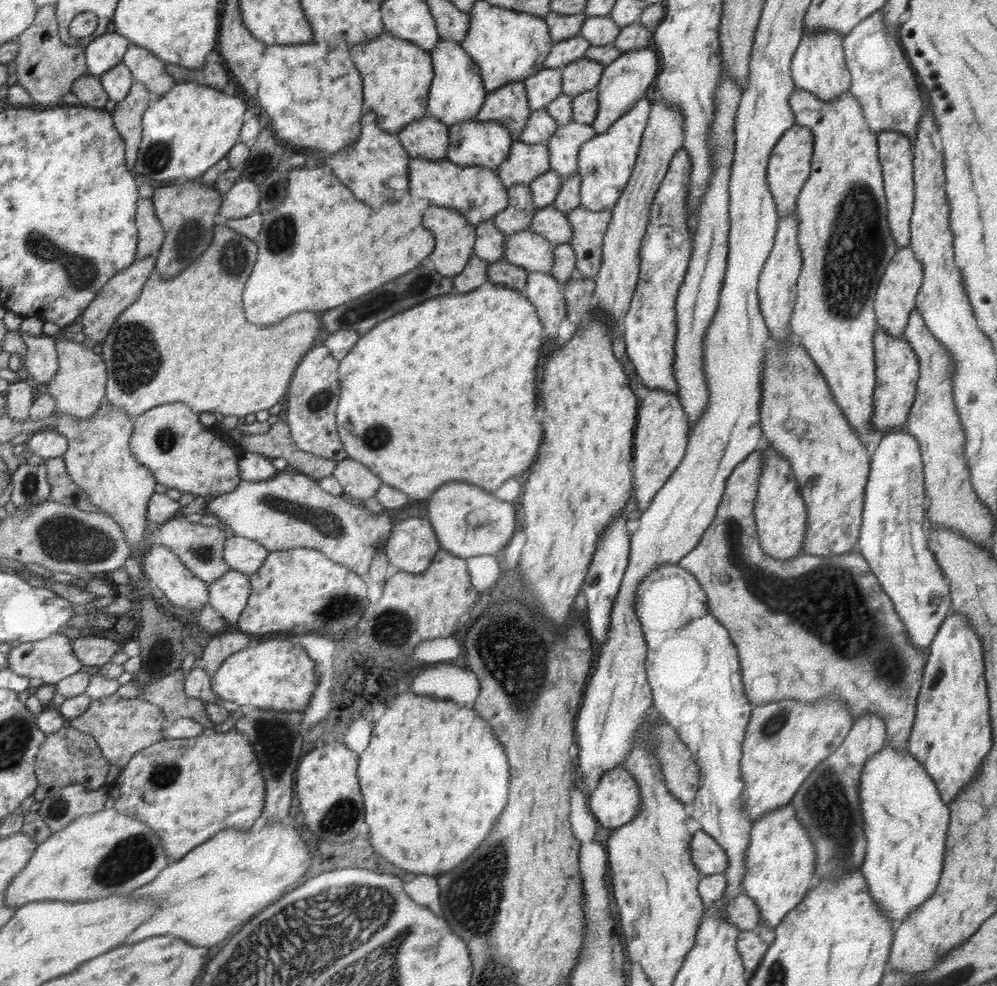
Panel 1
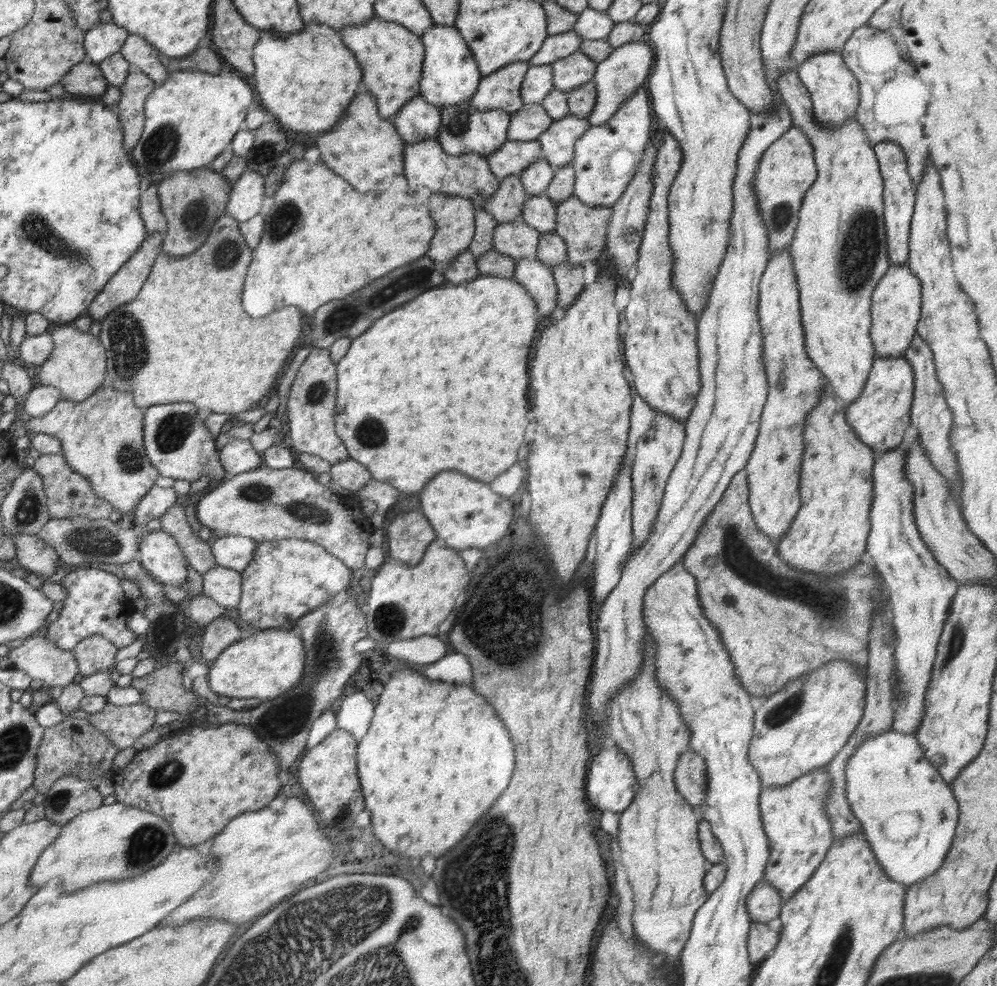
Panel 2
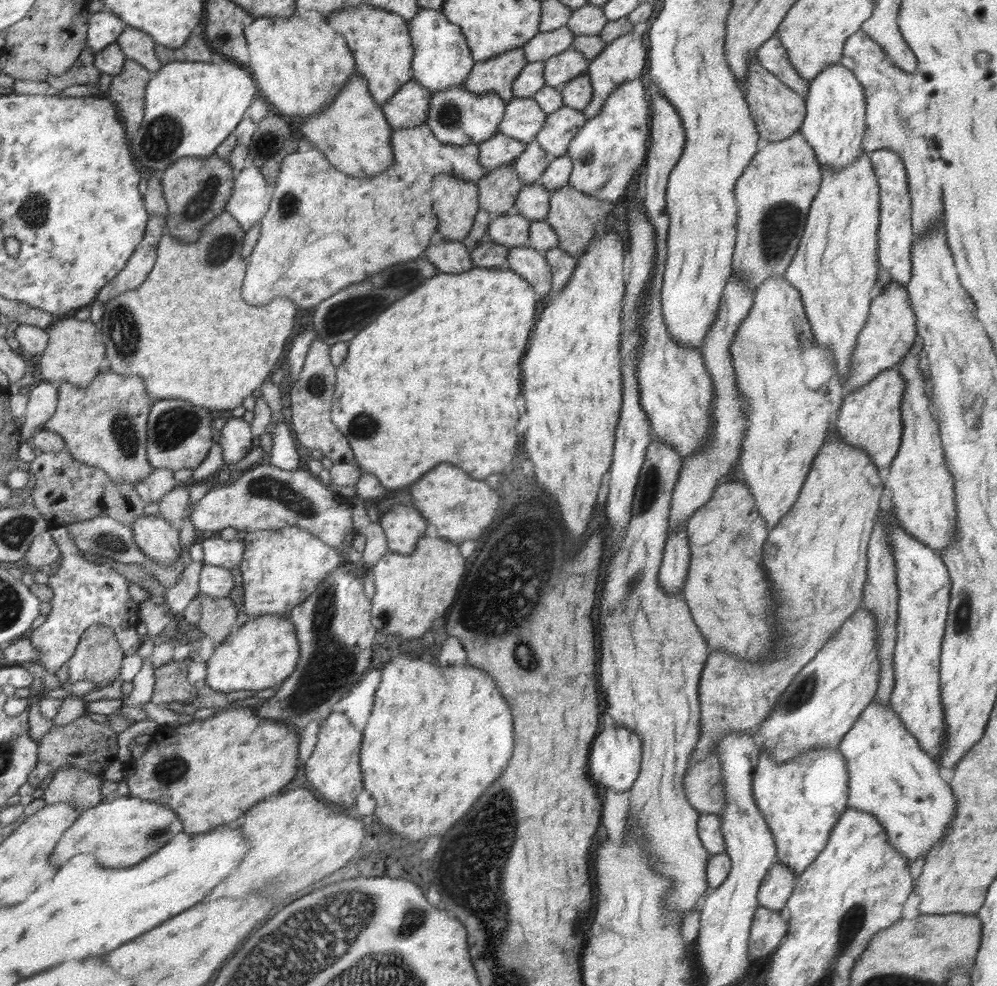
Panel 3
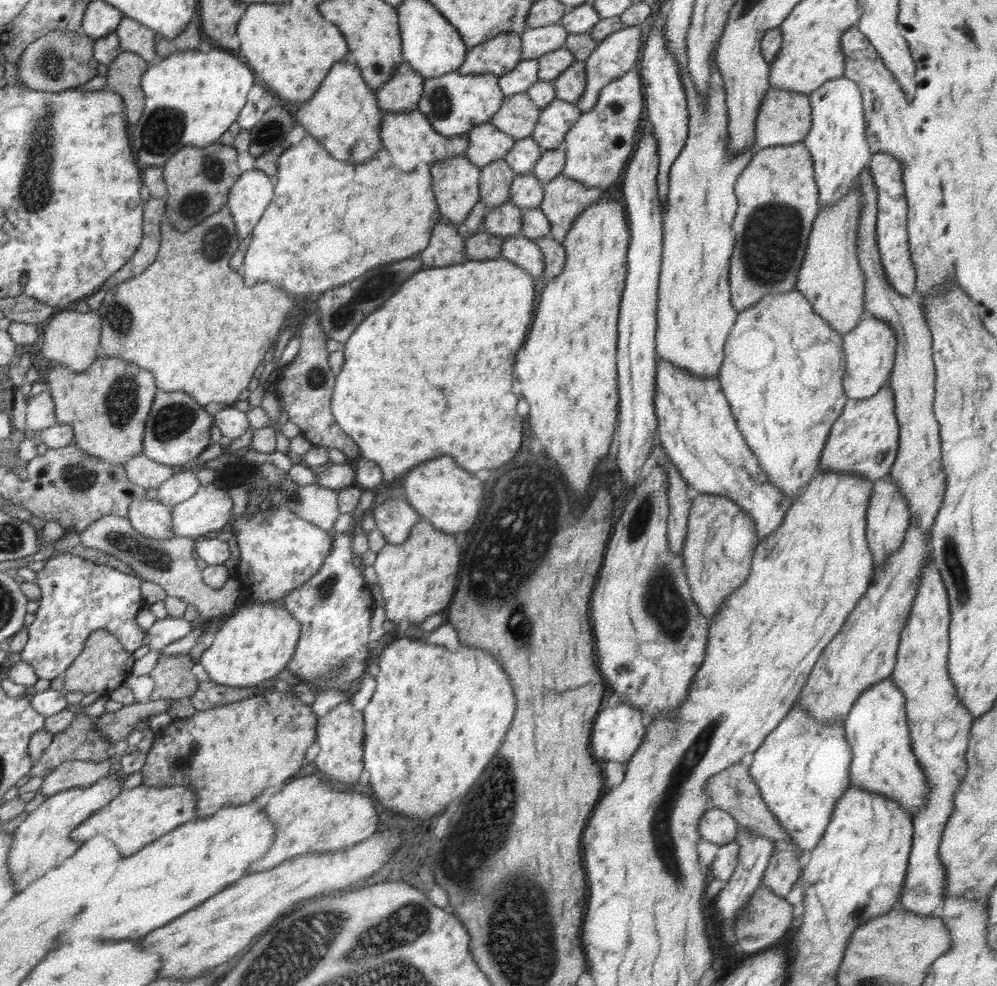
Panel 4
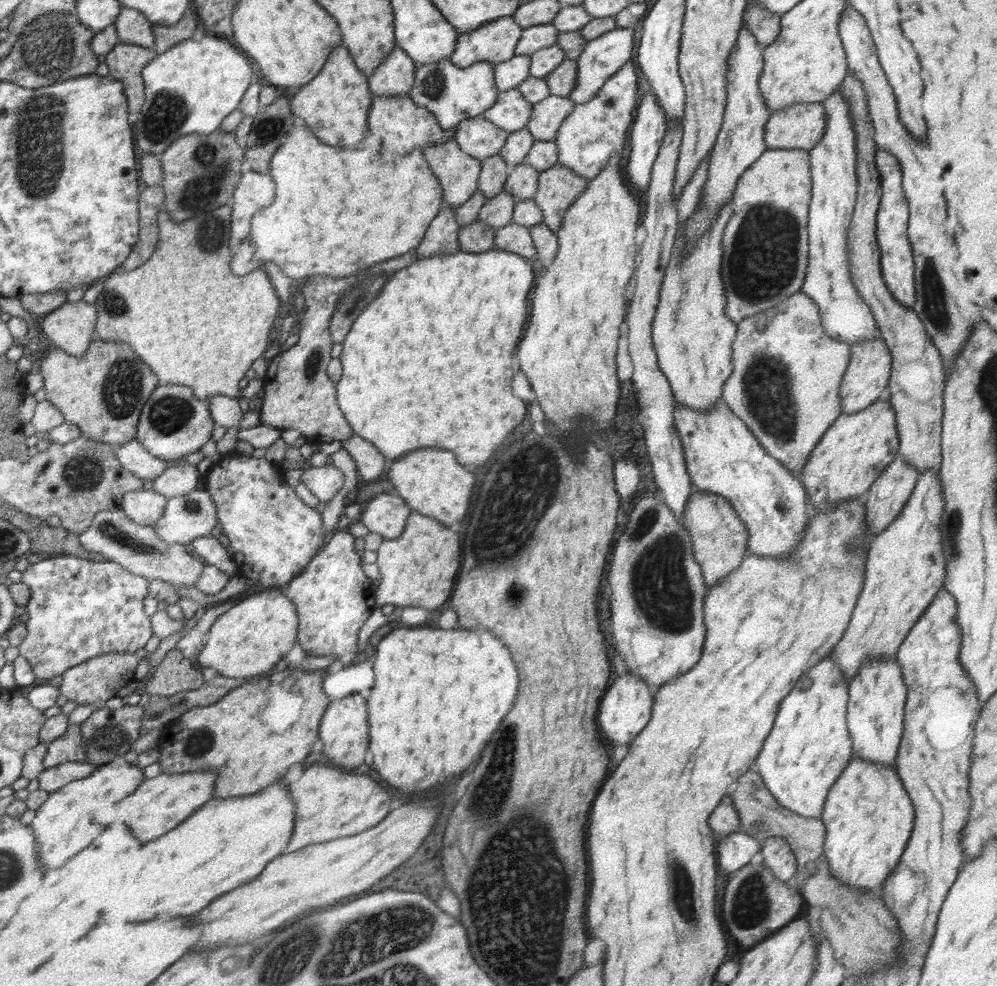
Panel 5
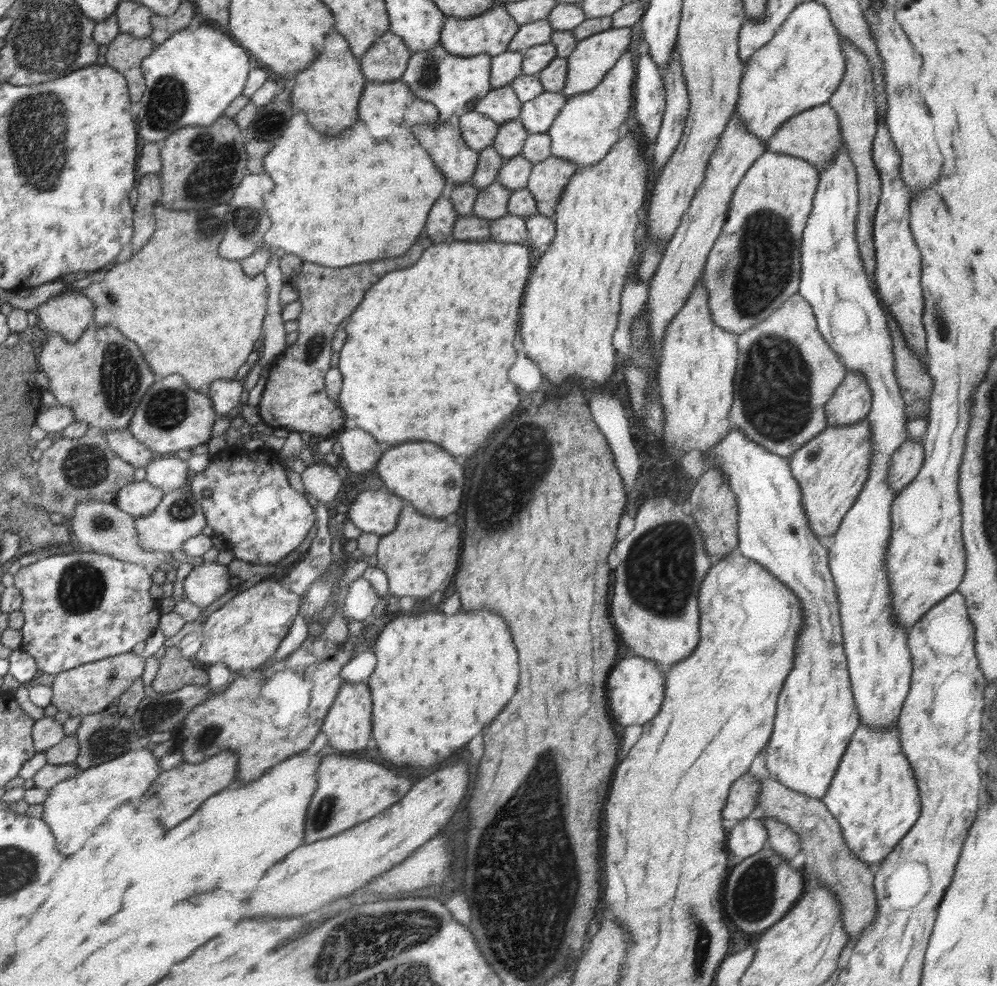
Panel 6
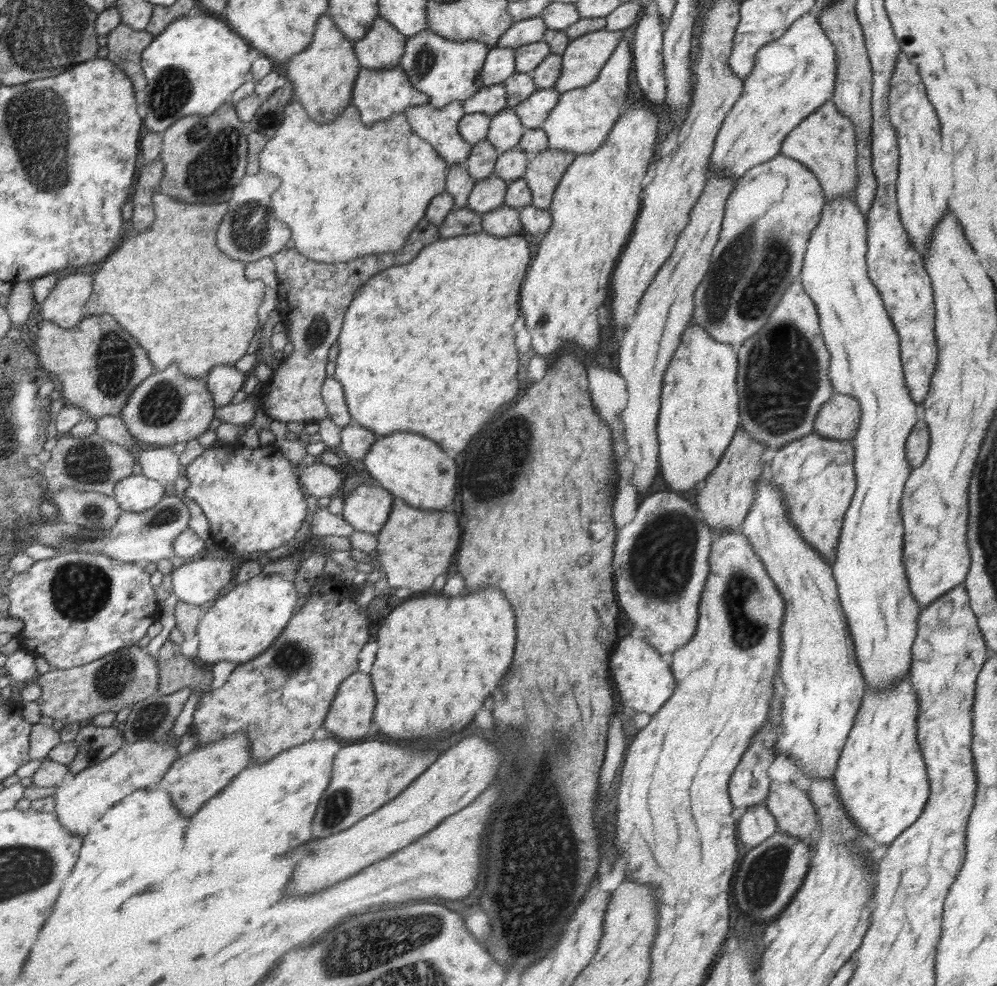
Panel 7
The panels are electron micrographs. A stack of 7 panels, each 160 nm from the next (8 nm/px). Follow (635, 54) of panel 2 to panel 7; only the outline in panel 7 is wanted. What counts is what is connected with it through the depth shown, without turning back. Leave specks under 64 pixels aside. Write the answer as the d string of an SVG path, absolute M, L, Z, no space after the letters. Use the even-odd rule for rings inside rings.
M606 28L571 40L561 55L561 73L553 89L565 93L593 83L621 40L622 30Z

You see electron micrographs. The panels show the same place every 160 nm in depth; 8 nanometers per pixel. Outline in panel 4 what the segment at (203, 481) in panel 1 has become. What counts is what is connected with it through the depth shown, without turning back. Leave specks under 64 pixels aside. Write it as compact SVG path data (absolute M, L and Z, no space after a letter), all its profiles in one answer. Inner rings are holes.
M159 392L146 422L143 453L160 464L177 469L186 467L186 462L200 456L210 444L210 428L215 418L202 407L184 392Z

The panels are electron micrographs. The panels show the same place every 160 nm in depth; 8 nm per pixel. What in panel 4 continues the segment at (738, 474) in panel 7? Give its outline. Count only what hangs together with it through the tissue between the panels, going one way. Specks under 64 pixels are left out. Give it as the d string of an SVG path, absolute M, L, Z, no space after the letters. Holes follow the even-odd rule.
M693 496L687 523L687 535L681 550L687 581L698 611L710 621L719 613L729 594L749 577L751 560L760 540L755 522L738 504L725 496Z

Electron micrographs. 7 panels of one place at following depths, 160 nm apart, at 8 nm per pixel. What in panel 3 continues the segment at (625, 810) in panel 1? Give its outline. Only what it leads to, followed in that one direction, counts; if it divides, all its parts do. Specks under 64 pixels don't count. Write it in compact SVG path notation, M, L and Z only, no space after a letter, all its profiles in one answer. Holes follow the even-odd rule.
M607 723L602 734L598 736L593 746L592 759L590 760L590 772L596 783L602 786L602 790L610 792L628 792L636 782L641 770L641 758L644 742L638 737L638 733L629 729L620 728L618 725Z

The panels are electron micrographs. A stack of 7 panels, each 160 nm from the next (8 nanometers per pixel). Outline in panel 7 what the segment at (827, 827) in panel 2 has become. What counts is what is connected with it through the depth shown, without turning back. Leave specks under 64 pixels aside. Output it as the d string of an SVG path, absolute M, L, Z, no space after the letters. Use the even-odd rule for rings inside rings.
M759 476L757 480L757 489L755 490L755 499L751 504L750 510L744 519L744 522L739 527L740 534L744 536L744 540L750 544L753 551L759 556L759 559L764 563L765 569L769 574L769 577L774 581L777 586L778 592L781 593L782 598L785 600L785 615L783 616L783 621L781 624L781 653L779 656L779 666L778 666L778 681L781 689L781 695L783 697L782 707L781 707L781 728L778 732L778 738L774 744L775 756L788 756L792 758L794 762L801 768L797 774L794 775L793 780L797 780L797 775L802 774L806 778L816 778L820 777L823 779L832 779L834 771L836 770L838 760L840 759L840 754L842 752L842 747L847 742L850 730L860 708L865 689L866 682L863 678L861 668L859 667L856 655L855 646L852 640L852 635L848 626L847 618L845 617L843 608L841 607L841 602L839 599L839 594L837 591L837 584L834 580L832 567L821 557L821 554L812 548L798 532L798 529L792 525L789 521L789 516L787 516L785 502L782 500L781 488L779 486L773 486L773 482L766 481Z

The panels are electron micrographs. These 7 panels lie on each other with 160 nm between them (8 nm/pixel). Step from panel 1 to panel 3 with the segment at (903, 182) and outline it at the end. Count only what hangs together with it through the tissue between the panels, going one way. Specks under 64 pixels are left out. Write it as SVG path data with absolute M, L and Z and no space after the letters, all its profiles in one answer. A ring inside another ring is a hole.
M890 149L871 152L869 157L879 186L878 263L886 279L906 288L912 274L910 253L912 253L914 235L911 225L911 198L905 164L898 153Z

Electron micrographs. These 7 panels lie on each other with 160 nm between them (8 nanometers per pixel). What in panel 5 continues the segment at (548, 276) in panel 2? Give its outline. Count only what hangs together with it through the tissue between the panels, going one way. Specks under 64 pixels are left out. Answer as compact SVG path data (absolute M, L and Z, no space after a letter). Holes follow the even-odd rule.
M510 223L497 228L492 246L498 250L518 253L531 263L538 258L530 229L521 224Z

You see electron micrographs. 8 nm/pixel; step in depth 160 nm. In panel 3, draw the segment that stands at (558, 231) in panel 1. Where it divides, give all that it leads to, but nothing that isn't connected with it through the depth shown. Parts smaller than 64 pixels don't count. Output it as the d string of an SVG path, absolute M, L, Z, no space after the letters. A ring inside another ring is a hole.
M537 181L526 183L519 190L509 213L521 214L530 221L544 221L549 211L551 193Z

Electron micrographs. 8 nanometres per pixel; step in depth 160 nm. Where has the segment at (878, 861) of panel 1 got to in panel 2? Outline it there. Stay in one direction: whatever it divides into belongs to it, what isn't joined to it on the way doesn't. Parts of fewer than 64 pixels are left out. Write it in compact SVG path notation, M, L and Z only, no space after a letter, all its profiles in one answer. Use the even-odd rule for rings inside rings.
M888 730L878 736L866 738L848 760L845 777L847 803L860 821L875 859L886 874L903 884L907 890L937 871L954 840L958 824L958 804L950 784L939 776L924 757L916 736Z

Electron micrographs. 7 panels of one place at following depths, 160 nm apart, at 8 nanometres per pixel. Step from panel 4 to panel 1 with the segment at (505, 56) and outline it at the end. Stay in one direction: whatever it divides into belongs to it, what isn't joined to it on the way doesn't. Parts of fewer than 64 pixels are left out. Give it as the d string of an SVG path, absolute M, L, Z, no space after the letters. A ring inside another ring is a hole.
M512 81L500 90L487 93L485 104L478 112L476 119L503 124L512 133L514 141L520 140L532 116L525 81Z

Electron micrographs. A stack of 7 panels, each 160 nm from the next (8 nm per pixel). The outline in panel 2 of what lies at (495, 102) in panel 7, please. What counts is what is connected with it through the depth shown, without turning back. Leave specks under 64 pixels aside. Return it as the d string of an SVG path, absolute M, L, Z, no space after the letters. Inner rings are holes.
M541 103L524 104L516 114L511 113L508 140L529 141L538 139L554 122Z

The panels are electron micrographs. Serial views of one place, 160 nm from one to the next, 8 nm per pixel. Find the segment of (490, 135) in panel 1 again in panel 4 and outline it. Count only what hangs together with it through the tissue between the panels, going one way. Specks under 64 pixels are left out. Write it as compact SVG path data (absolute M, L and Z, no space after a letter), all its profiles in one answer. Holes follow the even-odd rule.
M459 71L425 78L417 109L432 122L438 134L444 136L466 134L488 123L504 104L504 94L495 74L463 75Z

